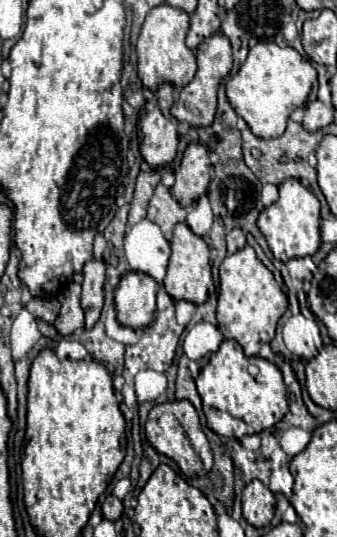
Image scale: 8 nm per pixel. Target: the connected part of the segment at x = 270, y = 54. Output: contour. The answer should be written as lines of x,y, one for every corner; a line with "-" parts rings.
257,43
249,49
249,55
239,73
233,75
225,87
231,107
239,117
245,119
253,135
273,139
283,133
289,115
297,107
305,105
315,79
315,67
293,47
279,47
277,43

